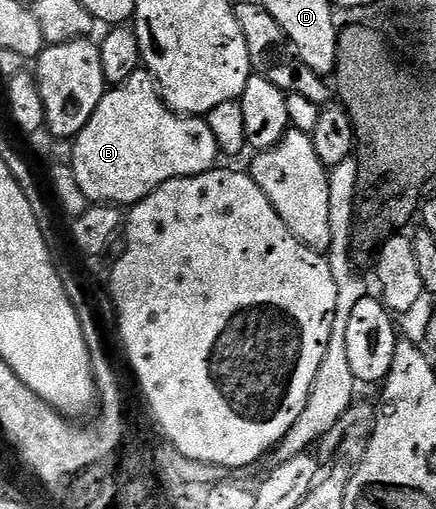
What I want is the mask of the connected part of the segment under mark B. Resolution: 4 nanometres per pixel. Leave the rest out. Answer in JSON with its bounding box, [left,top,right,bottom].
[70,67,222,207]

